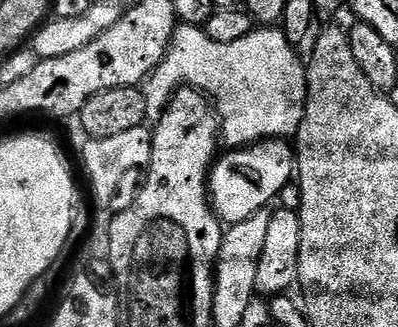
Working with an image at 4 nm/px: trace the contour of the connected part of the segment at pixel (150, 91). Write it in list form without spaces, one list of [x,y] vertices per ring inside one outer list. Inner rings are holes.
[[[178,26],[173,35],[173,44],[163,61],[152,71],[143,84],[149,115],[160,116],[180,87],[196,87],[211,100],[219,120],[219,131],[233,149],[260,143],[263,139],[288,140],[296,132],[305,116],[305,98],[309,92],[309,76],[306,64],[297,56],[298,48],[287,41],[280,29],[254,29],[247,37],[223,45],[211,41],[200,27]]]

